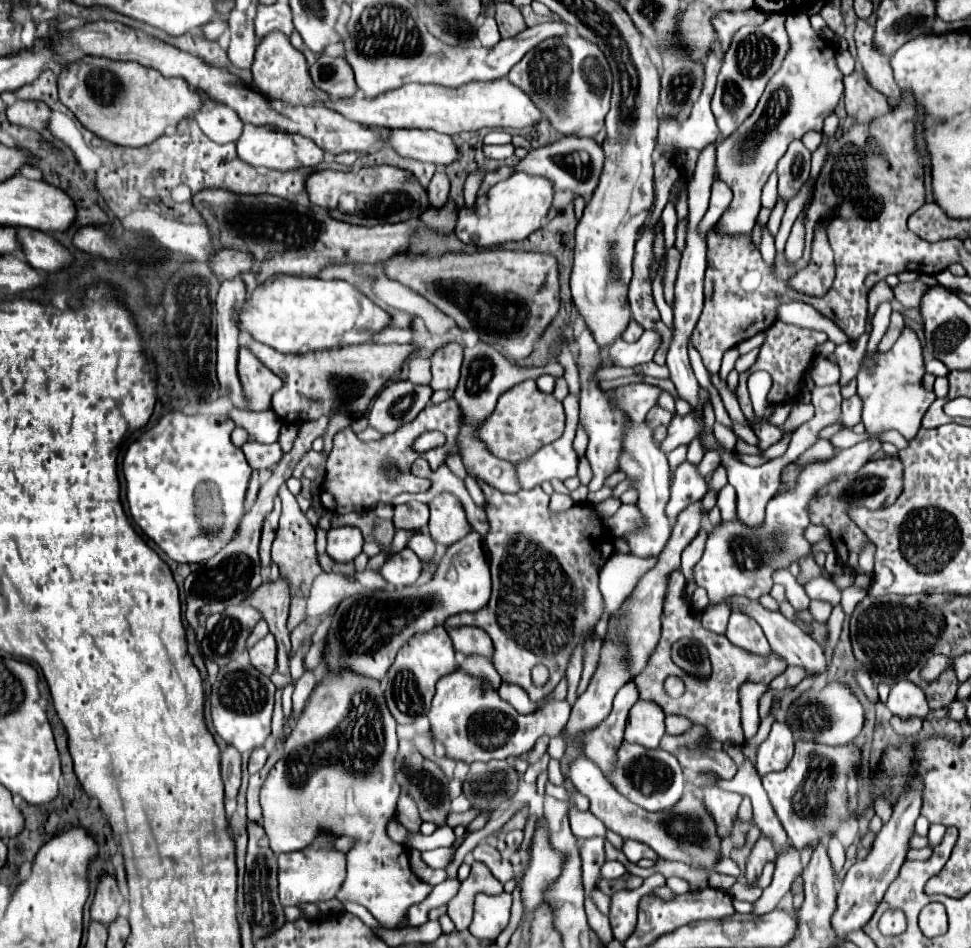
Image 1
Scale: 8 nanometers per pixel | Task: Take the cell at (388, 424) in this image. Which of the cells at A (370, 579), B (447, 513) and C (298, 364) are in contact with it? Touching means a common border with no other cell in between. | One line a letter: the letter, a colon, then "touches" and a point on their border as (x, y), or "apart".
A: apart
B: apart
C: touches (376, 397)

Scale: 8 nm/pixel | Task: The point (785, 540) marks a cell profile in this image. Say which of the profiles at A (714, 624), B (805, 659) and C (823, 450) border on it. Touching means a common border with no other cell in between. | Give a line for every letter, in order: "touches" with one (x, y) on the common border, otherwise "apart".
A: touches (717, 603)
B: touches (741, 596)
C: touches (818, 459)

